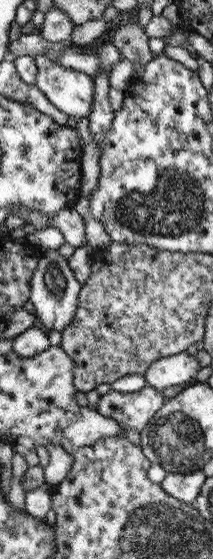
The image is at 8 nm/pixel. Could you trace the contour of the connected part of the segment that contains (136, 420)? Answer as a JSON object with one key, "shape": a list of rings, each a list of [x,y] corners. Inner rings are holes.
{"shape":[[[147,385],[142,390],[127,394],[110,390],[107,394],[100,395],[97,411],[106,418],[118,421],[121,426],[140,433],[162,408],[165,400],[161,390]]]}

